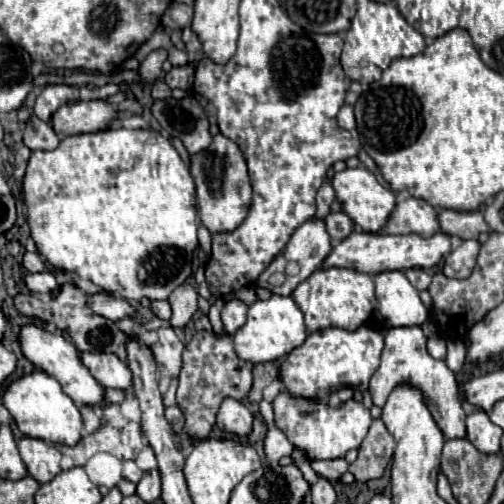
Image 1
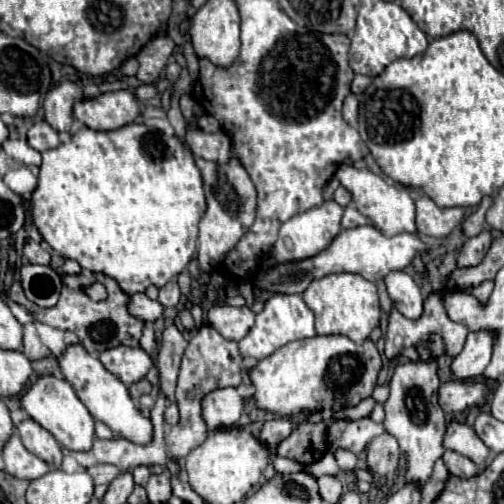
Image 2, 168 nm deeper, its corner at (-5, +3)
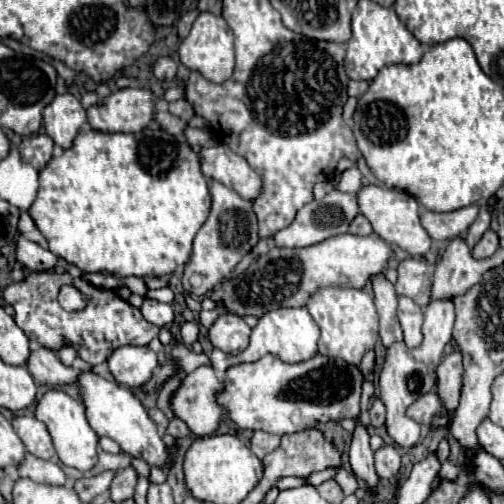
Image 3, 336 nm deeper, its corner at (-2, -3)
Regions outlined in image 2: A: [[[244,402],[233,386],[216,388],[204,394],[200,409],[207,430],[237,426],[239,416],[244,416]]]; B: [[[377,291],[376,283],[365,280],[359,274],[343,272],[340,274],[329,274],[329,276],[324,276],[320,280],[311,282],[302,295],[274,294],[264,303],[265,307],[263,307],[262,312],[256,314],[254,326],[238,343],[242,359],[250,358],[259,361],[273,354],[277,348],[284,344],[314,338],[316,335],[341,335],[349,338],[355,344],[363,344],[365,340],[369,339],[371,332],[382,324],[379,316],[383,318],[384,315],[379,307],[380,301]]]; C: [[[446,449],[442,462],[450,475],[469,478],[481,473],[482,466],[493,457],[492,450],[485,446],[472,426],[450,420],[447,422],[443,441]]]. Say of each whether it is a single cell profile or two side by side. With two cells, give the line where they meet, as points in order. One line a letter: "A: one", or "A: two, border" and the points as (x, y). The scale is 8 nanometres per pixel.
A: one
B: two, border (302, 295), (304, 303), (313, 314), (313, 326), (316, 334)
C: two, border (446, 449), (453, 449), (481, 466)

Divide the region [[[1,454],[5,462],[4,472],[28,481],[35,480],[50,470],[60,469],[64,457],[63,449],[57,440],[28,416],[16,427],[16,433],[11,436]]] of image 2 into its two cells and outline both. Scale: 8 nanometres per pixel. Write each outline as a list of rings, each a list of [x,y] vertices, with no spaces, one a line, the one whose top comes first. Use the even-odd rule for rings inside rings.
[[[26,417],[21,424],[16,427],[16,434],[19,435],[23,445],[35,456],[51,463],[54,469],[60,469],[63,449],[57,440],[33,418]]]
[[[16,433],[11,436],[1,454],[5,462],[4,472],[16,478],[31,481],[54,469],[51,463],[27,450]]]

